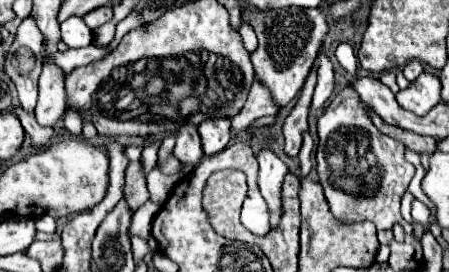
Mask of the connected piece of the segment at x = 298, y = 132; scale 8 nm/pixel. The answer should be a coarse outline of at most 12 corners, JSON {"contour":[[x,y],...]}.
{"contour":[[313,69],[291,115],[285,119],[285,153],[295,157],[309,129],[307,115],[317,83]]}

